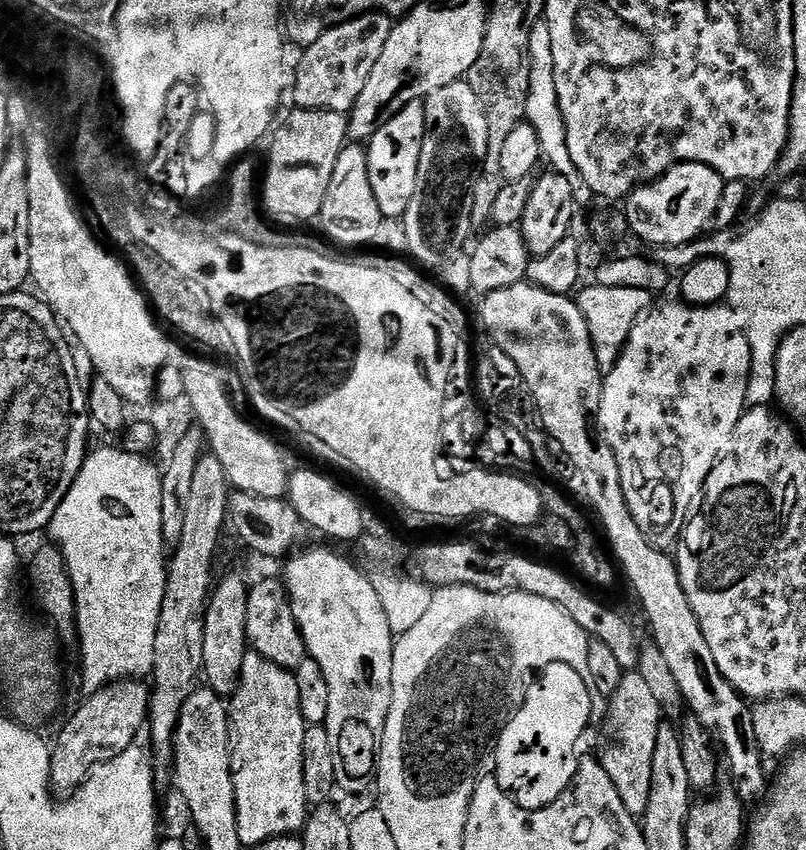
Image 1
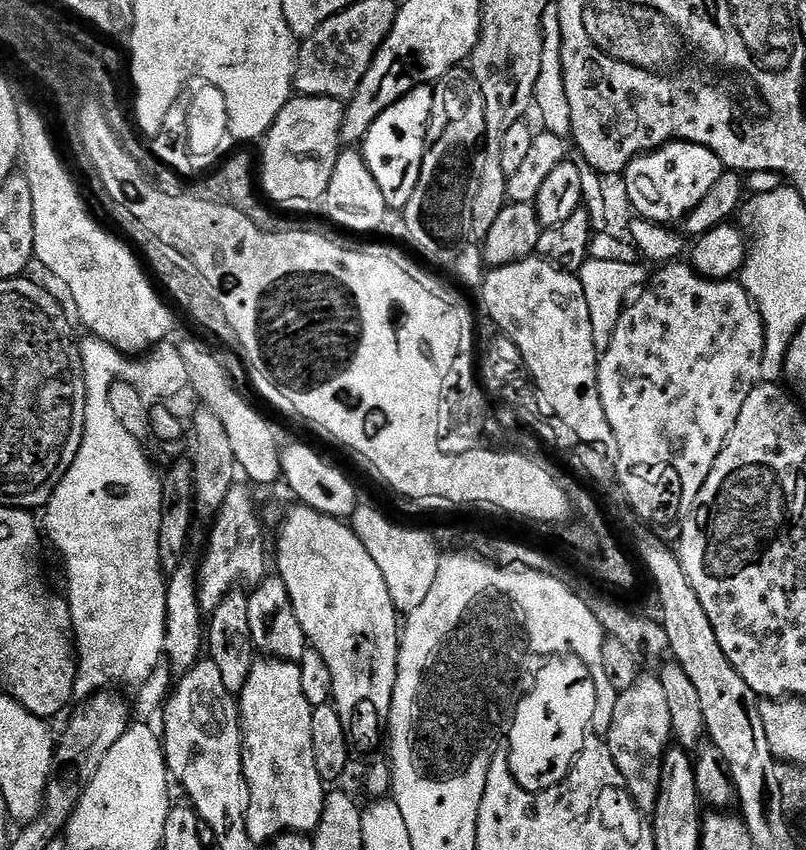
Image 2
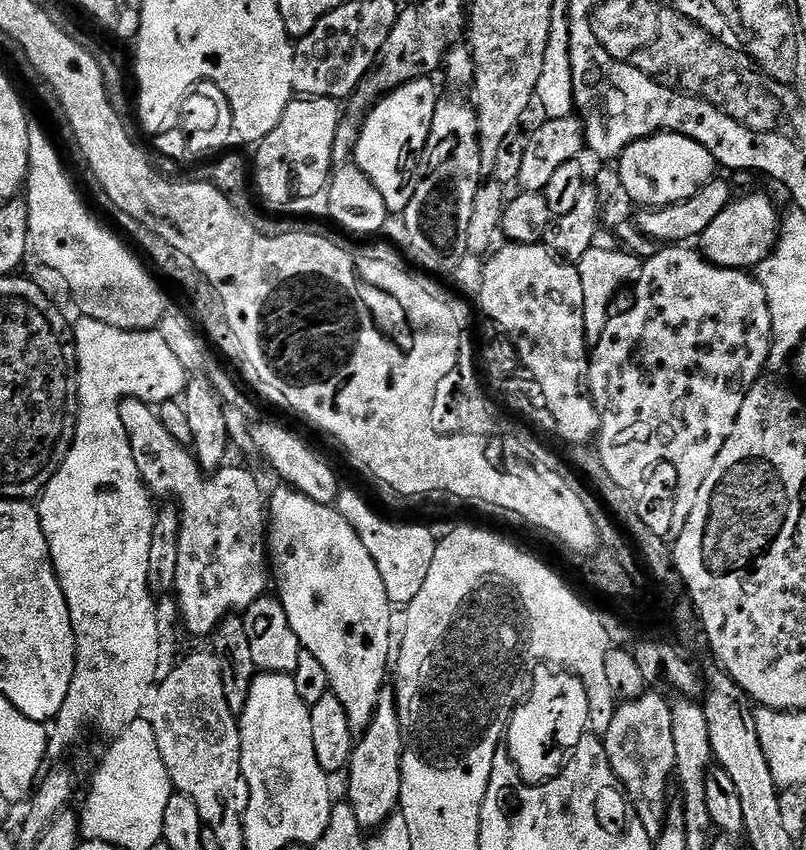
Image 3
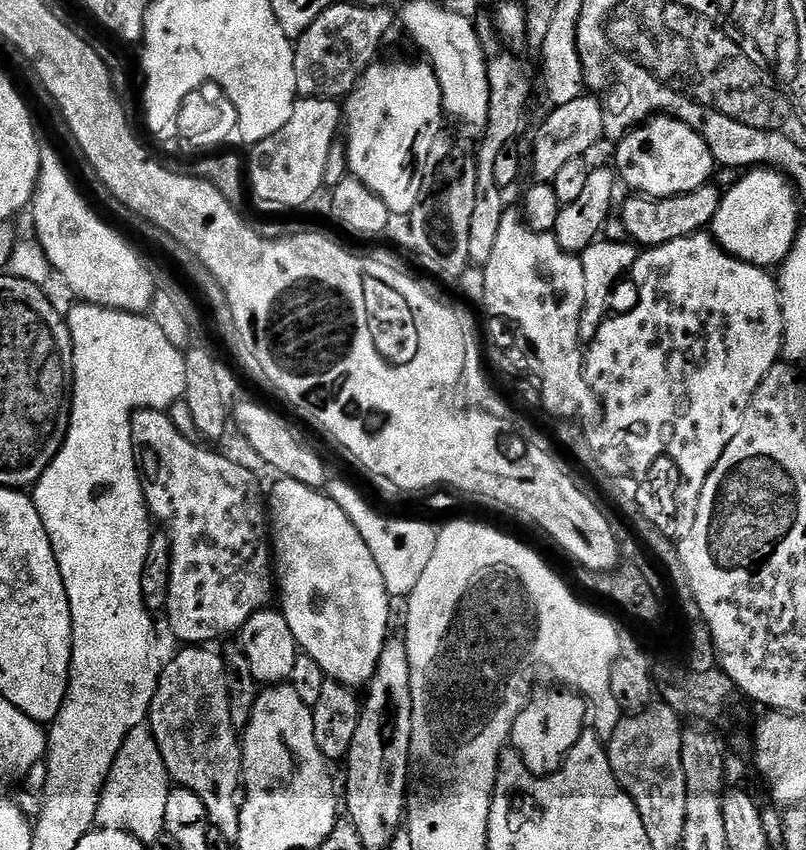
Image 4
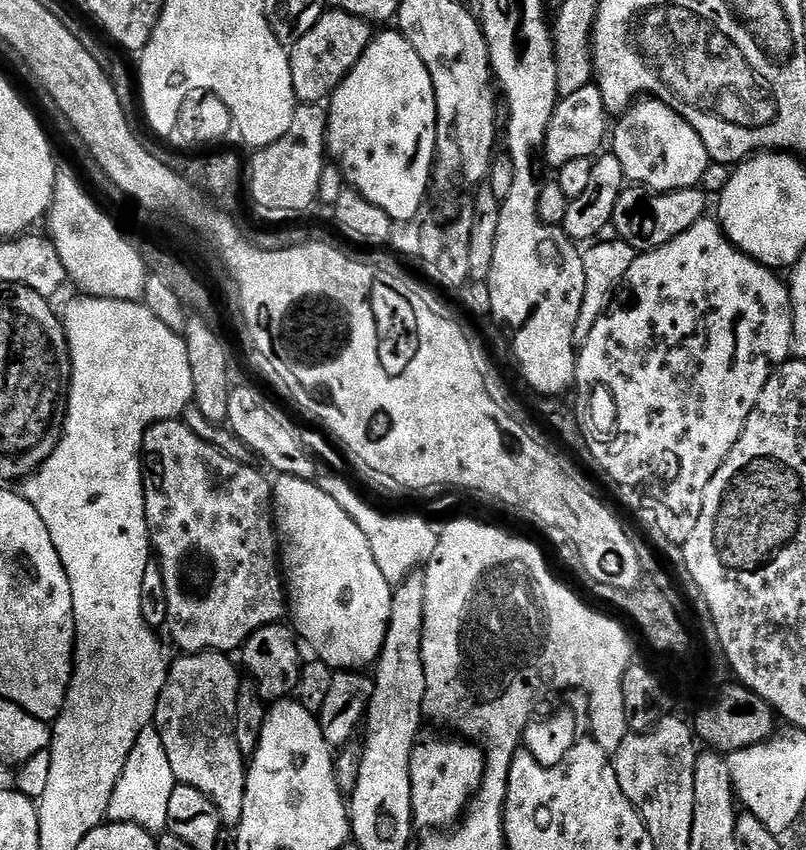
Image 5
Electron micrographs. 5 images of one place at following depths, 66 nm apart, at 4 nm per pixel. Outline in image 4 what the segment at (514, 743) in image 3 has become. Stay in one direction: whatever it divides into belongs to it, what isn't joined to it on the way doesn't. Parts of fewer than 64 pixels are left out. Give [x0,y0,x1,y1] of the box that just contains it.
[510,690,590,776]

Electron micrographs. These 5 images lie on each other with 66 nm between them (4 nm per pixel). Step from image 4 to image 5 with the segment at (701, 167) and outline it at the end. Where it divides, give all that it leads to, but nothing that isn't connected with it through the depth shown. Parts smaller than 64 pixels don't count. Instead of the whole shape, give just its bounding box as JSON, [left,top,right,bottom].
[610,98,710,193]

